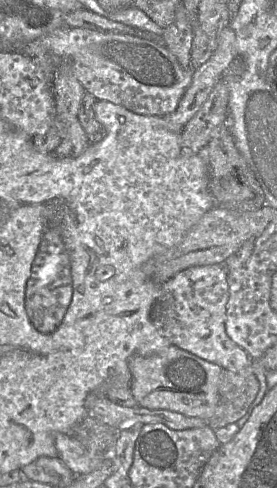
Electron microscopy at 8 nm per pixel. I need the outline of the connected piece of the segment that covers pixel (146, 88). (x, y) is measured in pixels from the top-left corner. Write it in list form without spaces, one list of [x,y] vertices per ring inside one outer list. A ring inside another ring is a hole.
[[[62,27],[36,40],[43,41],[55,57],[72,63],[86,93],[136,114],[166,116],[174,112],[192,82],[193,68],[182,68],[164,45],[134,36]]]

